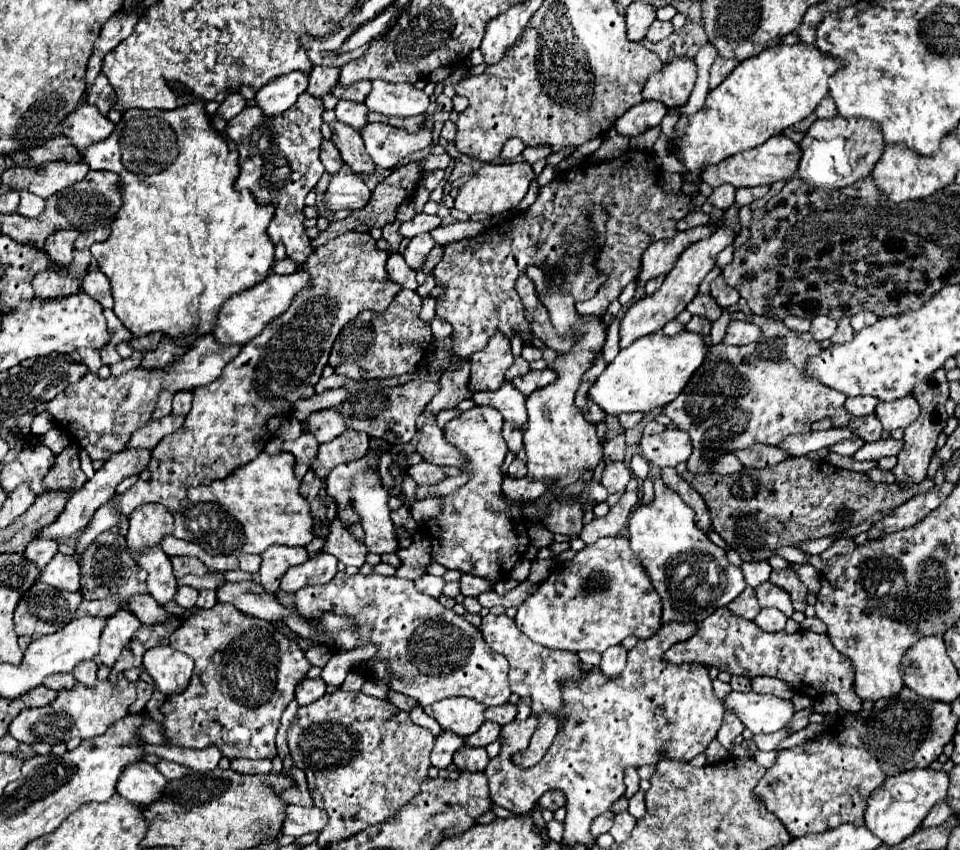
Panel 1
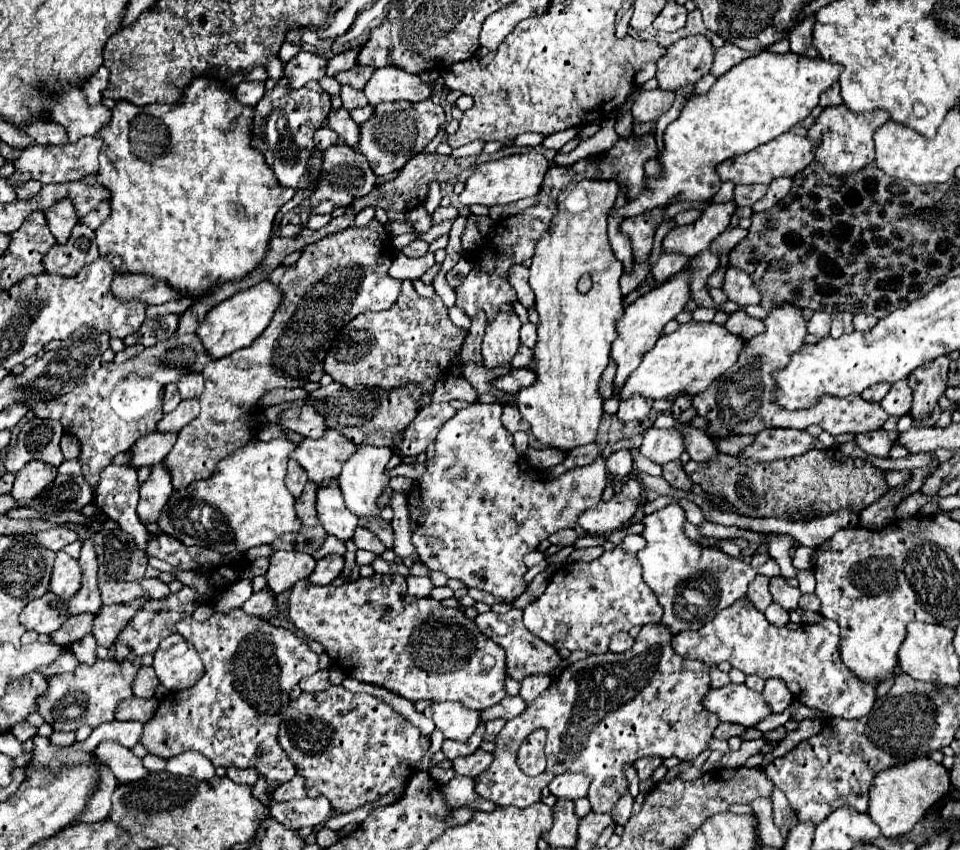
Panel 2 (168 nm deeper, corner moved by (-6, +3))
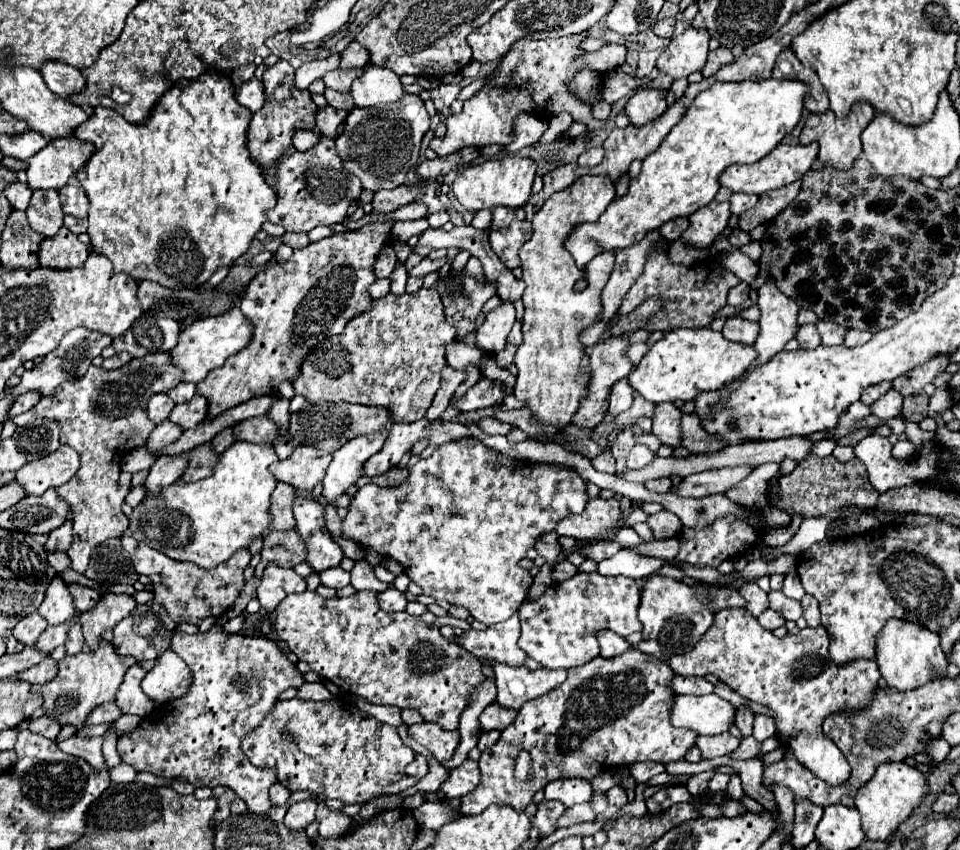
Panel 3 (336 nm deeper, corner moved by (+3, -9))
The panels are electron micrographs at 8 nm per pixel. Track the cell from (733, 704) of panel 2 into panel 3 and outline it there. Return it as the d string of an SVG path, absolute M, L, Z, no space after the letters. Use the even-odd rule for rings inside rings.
M676 695L672 717L674 727L686 727L698 735L720 735L726 733L736 721L736 707L718 697L710 695Z

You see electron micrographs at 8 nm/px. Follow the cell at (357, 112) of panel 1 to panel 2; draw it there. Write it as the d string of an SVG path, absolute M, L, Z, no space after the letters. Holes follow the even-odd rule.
M343 85L341 87L341 99L343 99L343 107L345 109L355 109L355 107L365 107L367 105L367 97L363 95L363 91L359 91L359 89L353 89L353 87L347 87L347 85Z

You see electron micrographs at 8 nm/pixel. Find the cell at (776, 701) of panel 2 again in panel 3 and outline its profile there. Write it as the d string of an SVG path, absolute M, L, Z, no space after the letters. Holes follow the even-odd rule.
M756 715L754 719L754 733L752 733L758 741L764 741L772 735L776 735L776 725L774 725L774 719L768 717L768 715Z

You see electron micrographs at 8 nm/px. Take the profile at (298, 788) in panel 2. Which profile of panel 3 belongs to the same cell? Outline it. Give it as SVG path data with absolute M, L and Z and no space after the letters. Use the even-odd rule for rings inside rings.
M274 783L274 787L270 787L270 803L272 805L286 805L288 797L290 797L290 791L282 783Z

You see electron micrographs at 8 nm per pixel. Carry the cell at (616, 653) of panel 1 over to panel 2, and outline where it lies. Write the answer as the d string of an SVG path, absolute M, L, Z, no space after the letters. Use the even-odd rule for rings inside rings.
M619 631L619 633L615 633L615 635L611 637L609 649L611 649L613 653L623 653L623 651L627 651L627 649L631 649L631 647L633 647L633 637L631 637L629 633Z

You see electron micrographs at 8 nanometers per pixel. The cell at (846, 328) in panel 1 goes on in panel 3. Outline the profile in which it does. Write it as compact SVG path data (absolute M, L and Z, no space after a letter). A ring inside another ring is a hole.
M818 321L816 327L822 337L822 345L842 345L844 343L846 329L842 329L840 325L830 323L830 321Z

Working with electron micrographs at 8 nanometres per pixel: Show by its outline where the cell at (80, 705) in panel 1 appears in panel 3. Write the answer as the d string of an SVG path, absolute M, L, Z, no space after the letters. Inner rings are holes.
M100 641L100 649L94 653L78 653L72 657L64 657L58 663L58 677L52 679L50 683L44 685L34 685L34 689L38 693L42 693L44 697L44 715L56 719L62 727L74 725L76 729L82 729L88 715L92 713L92 709L96 709L102 703L114 701L116 691L126 675L126 671L132 667L132 659L130 657L118 657L112 643L108 641Z

